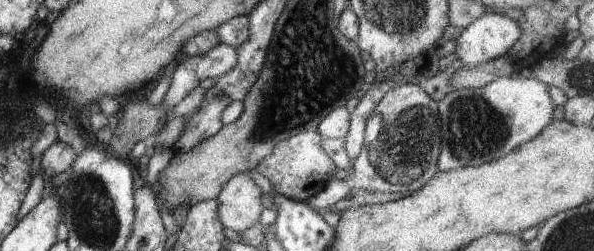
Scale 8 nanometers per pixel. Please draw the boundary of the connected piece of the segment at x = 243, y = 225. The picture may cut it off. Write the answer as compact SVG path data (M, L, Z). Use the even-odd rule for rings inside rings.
M248 172L232 175L215 197L218 203L218 221L226 229L239 234L258 224L258 217L263 209L260 188L250 179Z

